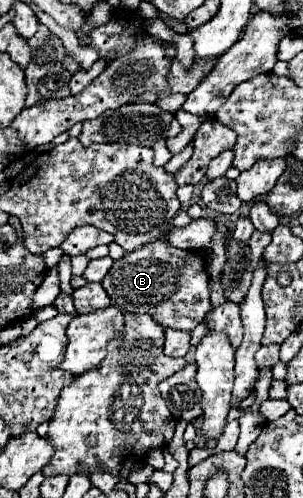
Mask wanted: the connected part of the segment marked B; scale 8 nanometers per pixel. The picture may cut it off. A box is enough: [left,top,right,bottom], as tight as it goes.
[101,239,211,331]

